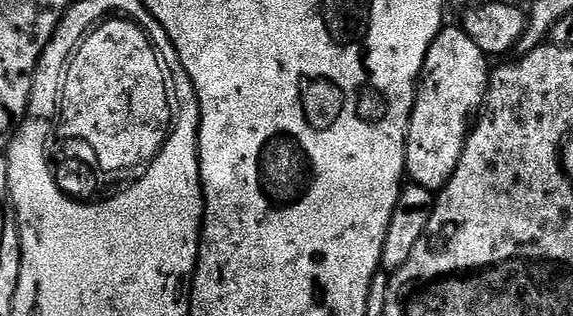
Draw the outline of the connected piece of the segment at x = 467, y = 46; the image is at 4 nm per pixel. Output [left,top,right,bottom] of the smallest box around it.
[405,26,491,192]

